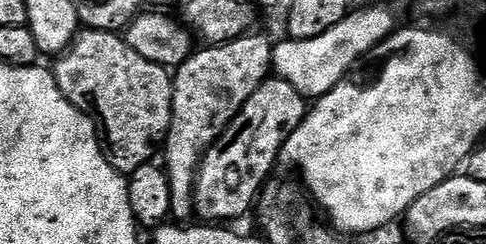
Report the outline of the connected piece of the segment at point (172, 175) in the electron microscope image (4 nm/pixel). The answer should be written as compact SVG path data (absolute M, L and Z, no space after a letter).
M251 33L231 43L221 43L219 47L209 45L195 50L189 59L181 63L173 72L173 115L163 140L162 160L171 190L171 218L178 223L189 222L195 214L194 187L198 175L198 167L208 148L222 135L224 129L239 114L247 103L248 97L260 89L272 71L272 43L259 33Z

